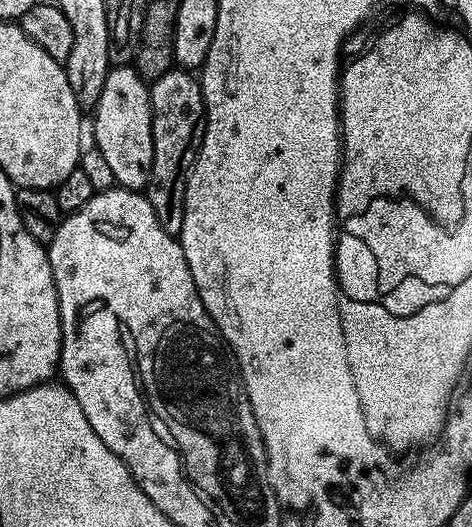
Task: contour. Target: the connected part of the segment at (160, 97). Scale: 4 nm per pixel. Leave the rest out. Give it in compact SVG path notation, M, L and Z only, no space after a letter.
M173 67L169 73L151 82L150 92L154 163L146 196L154 207L154 215L158 215L158 223L162 223L162 231L178 235L182 231L188 172L204 138L204 96L199 80L179 67Z

